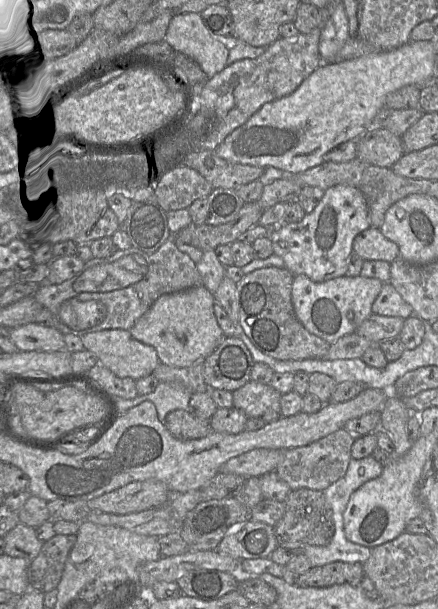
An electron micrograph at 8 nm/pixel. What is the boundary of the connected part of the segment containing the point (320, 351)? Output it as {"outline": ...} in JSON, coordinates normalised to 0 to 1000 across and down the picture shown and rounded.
{"outline":[[[605,438],[559,450],[539,465],[546,502],[546,535],[584,571],[632,591],[737,589],[753,565],[708,547],[680,525],[671,512],[664,481],[671,452],[653,440]]]}

